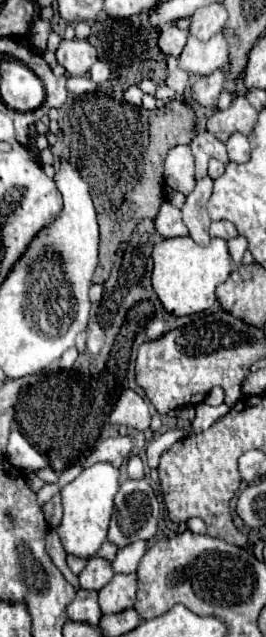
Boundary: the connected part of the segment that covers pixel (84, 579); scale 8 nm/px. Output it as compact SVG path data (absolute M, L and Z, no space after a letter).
M91 557L87 561L87 567L79 575L79 585L81 589L87 589L87 591L99 591L111 581L111 577L113 577L111 563L99 557Z

